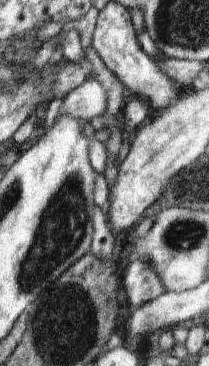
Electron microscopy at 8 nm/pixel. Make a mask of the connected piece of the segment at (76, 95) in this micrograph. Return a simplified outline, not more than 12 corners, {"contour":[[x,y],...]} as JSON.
{"contour":[[90,76],[63,96],[58,116],[89,124],[106,92]]}

